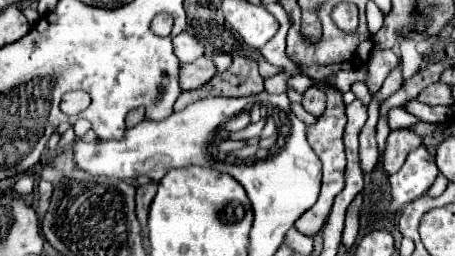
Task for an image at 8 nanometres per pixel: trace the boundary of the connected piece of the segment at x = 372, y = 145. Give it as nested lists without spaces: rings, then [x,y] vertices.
[[[372,99],[368,105],[368,121],[359,134],[360,166],[365,174],[370,173],[378,161],[378,147],[374,139],[374,127],[378,121],[378,99]]]

